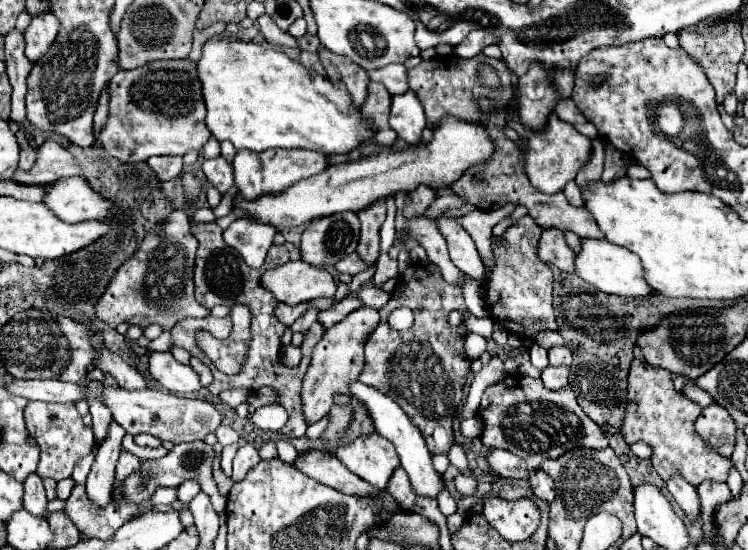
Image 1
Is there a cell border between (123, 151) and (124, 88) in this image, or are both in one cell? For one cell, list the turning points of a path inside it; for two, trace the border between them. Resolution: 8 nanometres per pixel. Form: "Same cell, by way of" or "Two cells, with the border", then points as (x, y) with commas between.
Same cell, by way of (125, 120)

